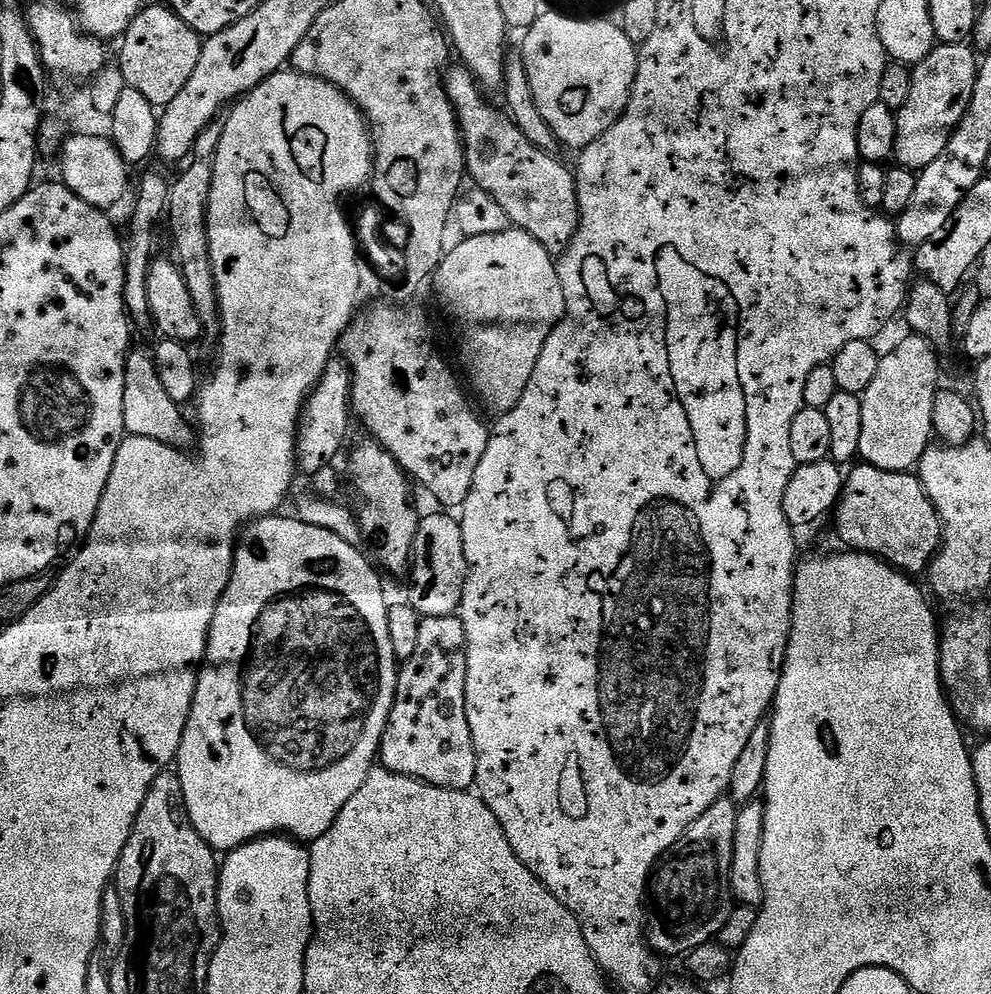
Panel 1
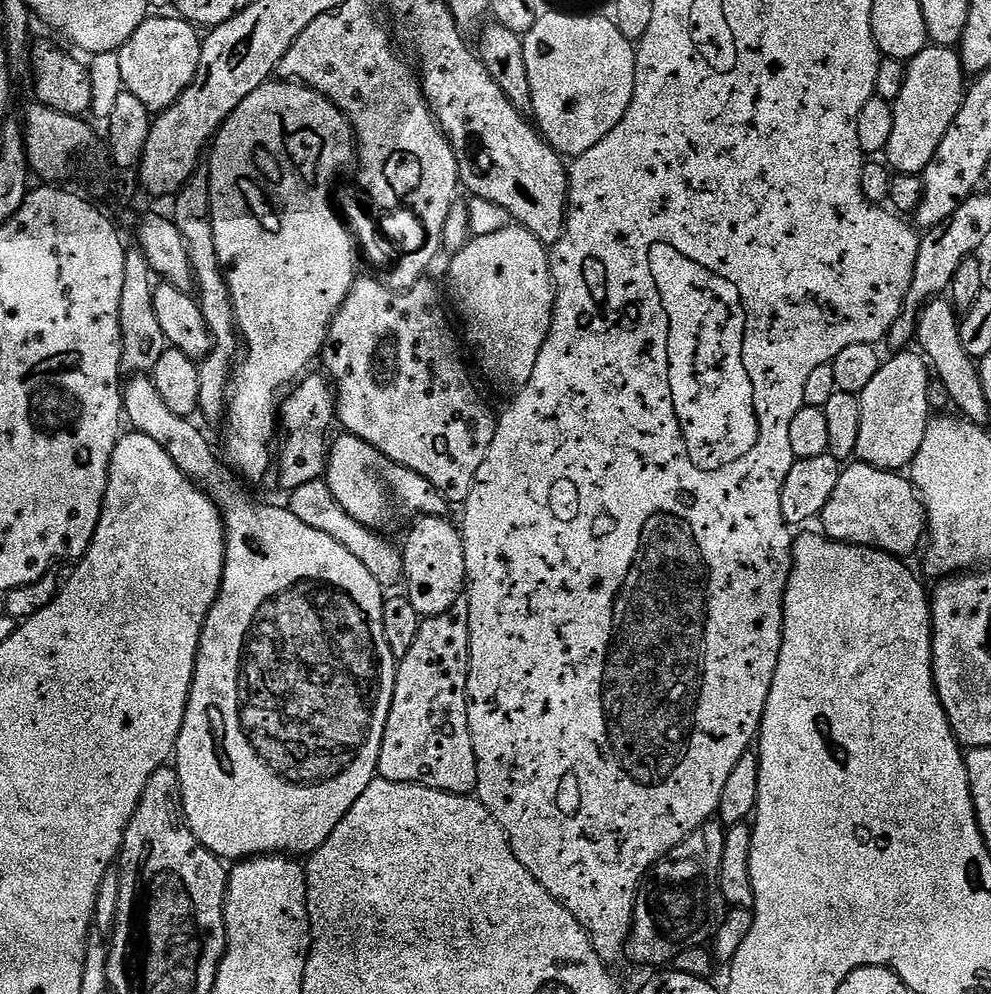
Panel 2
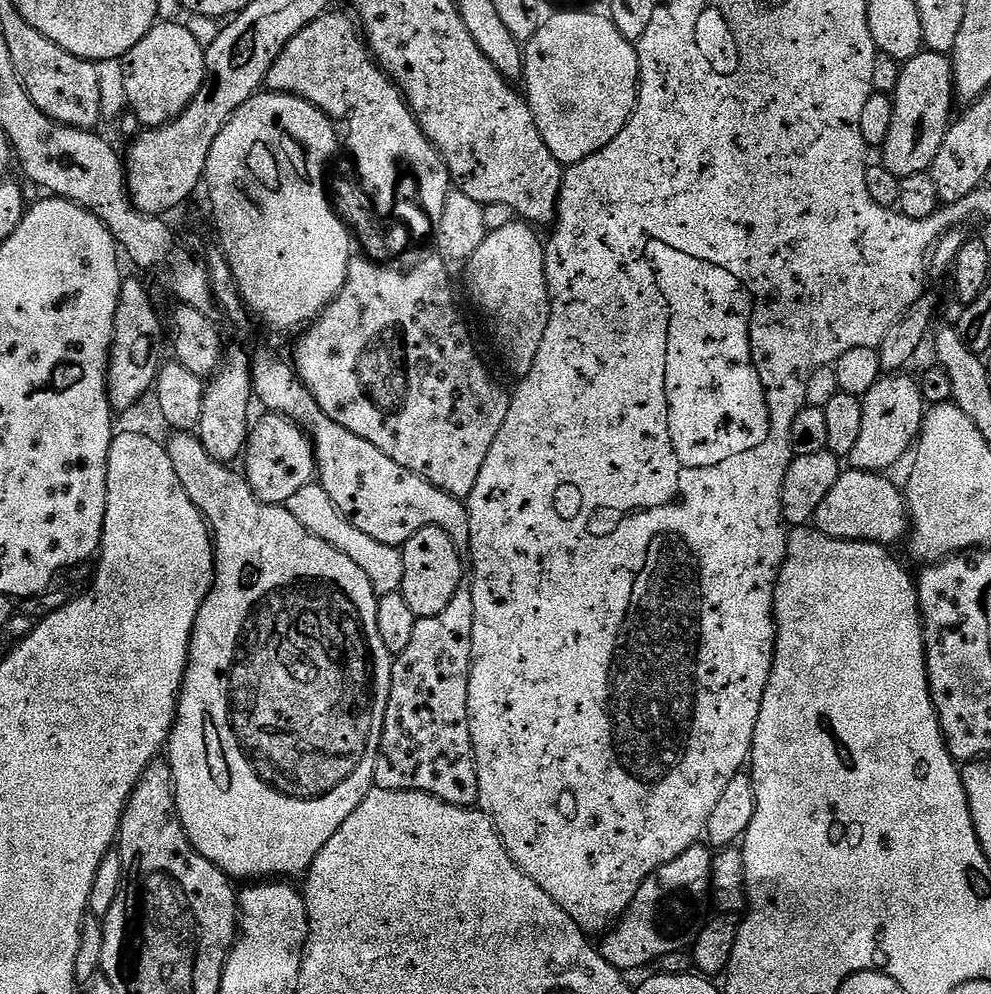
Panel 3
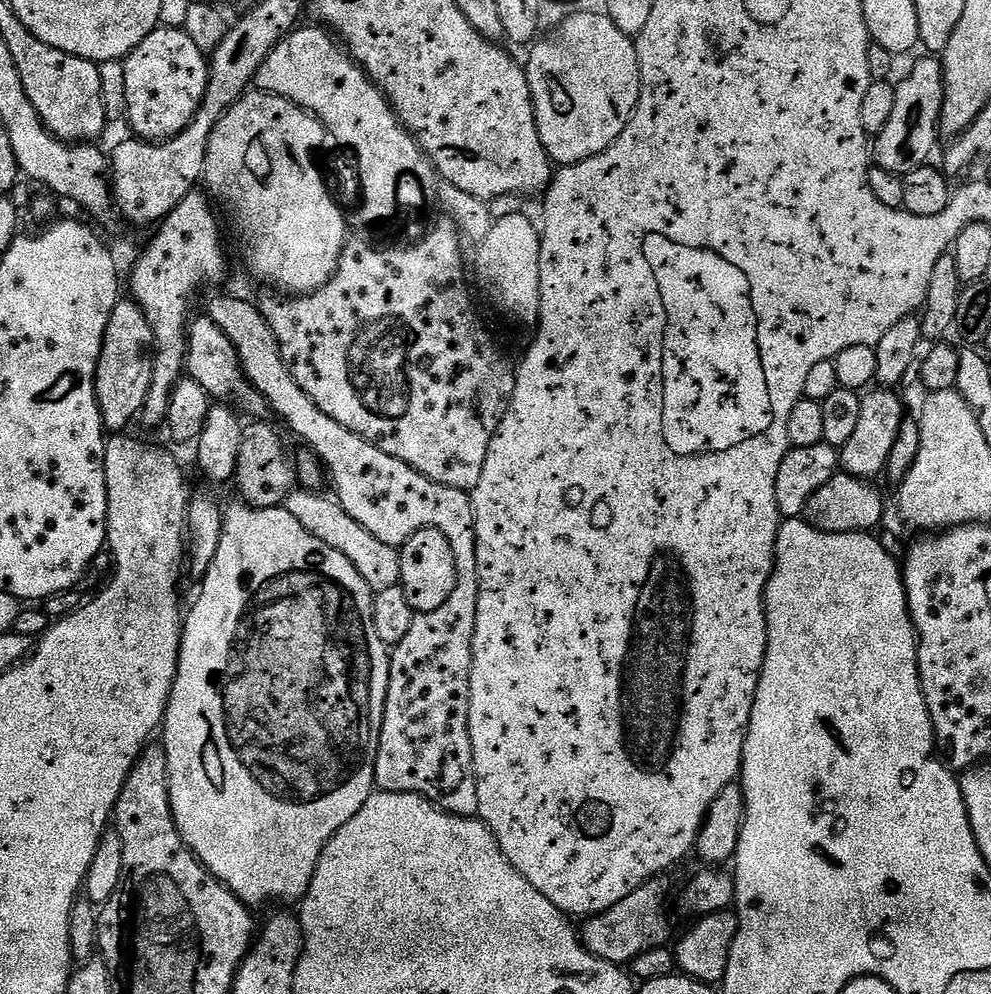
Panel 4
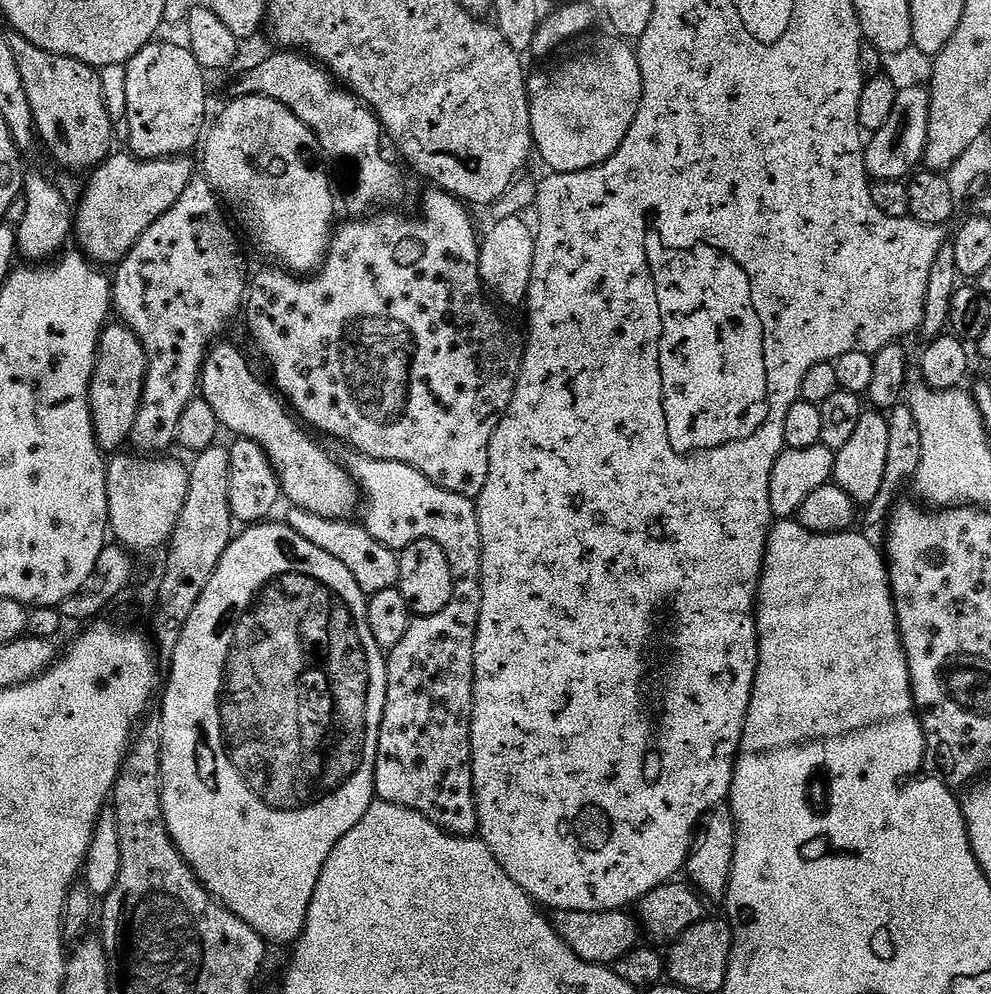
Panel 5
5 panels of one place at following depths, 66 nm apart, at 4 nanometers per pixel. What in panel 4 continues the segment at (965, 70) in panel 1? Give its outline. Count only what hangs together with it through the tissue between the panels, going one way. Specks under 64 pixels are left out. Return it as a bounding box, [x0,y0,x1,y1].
[870,58,944,177]

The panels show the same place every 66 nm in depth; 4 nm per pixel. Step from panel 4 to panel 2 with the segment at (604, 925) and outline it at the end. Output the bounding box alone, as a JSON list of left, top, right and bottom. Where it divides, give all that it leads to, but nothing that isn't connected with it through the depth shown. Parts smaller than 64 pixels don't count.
[626,818,727,966]

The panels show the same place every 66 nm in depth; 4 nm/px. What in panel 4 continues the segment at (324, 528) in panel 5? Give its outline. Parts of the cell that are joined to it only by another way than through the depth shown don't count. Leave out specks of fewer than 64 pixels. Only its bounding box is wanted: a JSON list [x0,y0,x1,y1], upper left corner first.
[282,490,402,593]

